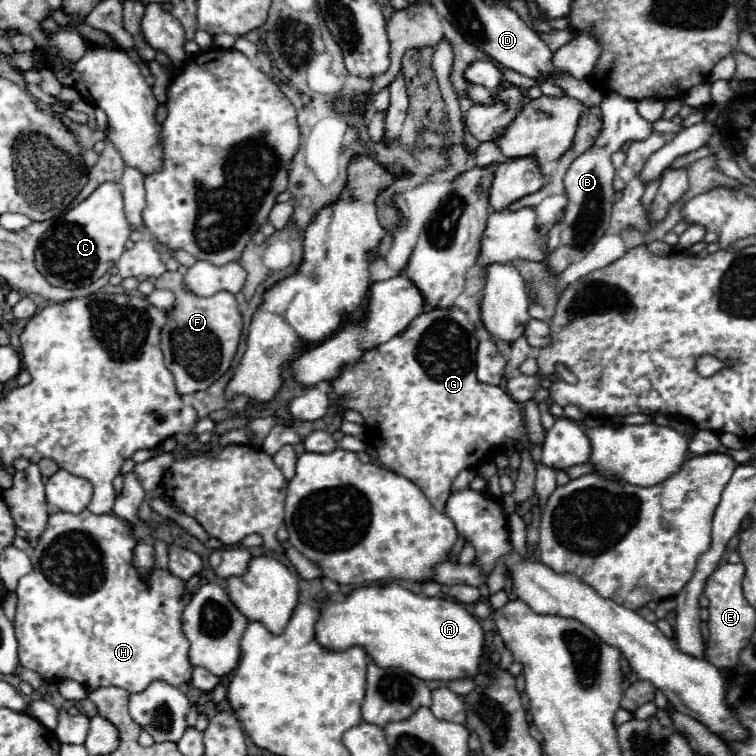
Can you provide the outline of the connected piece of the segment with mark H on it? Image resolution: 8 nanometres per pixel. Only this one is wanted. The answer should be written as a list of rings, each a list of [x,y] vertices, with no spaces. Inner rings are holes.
[[[89,509],[73,515],[73,513],[51,513],[45,531],[41,533],[41,539],[37,541],[37,547],[33,547],[31,551],[31,563],[33,563],[33,571],[25,577],[19,579],[19,585],[15,589],[17,593],[17,613],[15,613],[15,635],[19,641],[19,659],[21,665],[39,673],[45,681],[49,683],[59,683],[65,679],[75,679],[81,685],[89,687],[89,689],[99,689],[99,687],[121,687],[129,693],[139,693],[143,691],[151,681],[161,679],[169,685],[183,685],[189,683],[191,673],[193,673],[193,665],[189,663],[187,651],[189,651],[189,641],[185,639],[183,631],[181,631],[181,611],[183,607],[189,603],[189,597],[183,593],[185,583],[181,579],[177,579],[175,575],[171,575],[169,571],[163,569],[155,569],[153,571],[153,579],[151,583],[145,583],[137,577],[135,567],[133,567],[133,547],[135,547],[135,539],[131,533],[131,527],[119,519],[113,513],[105,513],[105,515],[95,515]]]

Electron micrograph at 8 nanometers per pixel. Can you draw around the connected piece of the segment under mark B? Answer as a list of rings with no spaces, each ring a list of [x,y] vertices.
[[[615,91],[603,95],[601,101],[601,129],[595,137],[595,143],[581,153],[569,167],[565,175],[565,191],[567,191],[567,207],[559,223],[547,235],[547,267],[553,273],[561,273],[569,263],[583,259],[595,245],[595,241],[607,231],[611,207],[613,207],[613,179],[615,167],[611,163],[611,155],[617,153],[627,141],[641,141],[653,133],[651,121],[643,119],[637,111],[637,101],[625,99]]]

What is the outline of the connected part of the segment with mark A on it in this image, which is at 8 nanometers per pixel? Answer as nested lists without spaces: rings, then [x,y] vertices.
[[[397,583],[355,589],[345,601],[325,601],[317,621],[317,641],[327,649],[361,645],[379,667],[397,667],[423,681],[473,679],[481,667],[485,633],[479,621],[457,601],[425,597]]]

